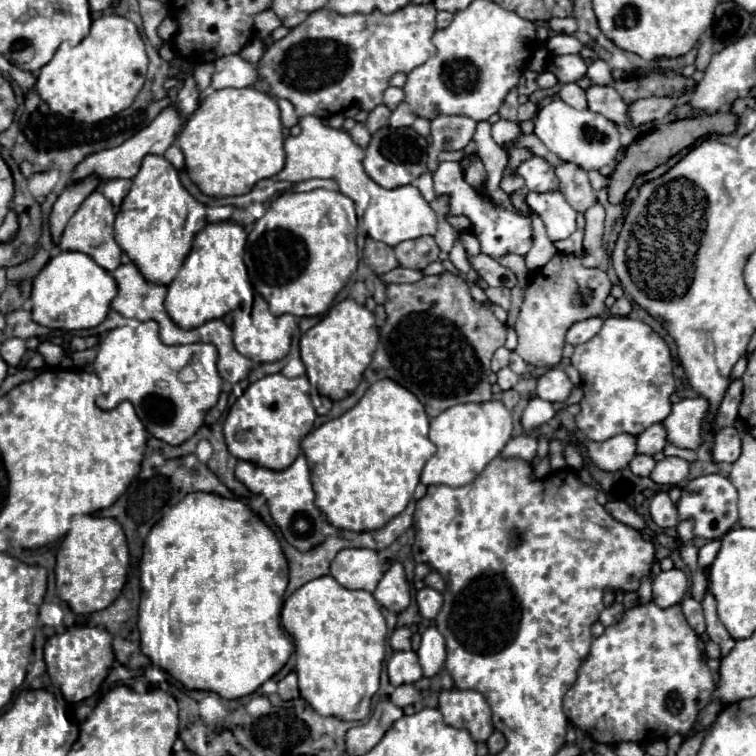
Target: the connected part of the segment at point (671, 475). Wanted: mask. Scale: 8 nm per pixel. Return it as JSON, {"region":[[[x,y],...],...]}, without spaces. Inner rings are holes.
{"region":[[[664,457],[656,463],[650,479],[658,485],[680,485],[686,481],[690,471],[690,463],[680,457]]]}

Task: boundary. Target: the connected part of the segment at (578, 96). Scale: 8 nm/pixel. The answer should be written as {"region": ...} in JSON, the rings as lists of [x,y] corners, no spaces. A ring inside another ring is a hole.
{"region":[[[562,83],[560,91],[558,91],[558,97],[568,103],[570,107],[574,109],[586,109],[586,95],[584,95],[584,89],[578,87],[576,83]]]}

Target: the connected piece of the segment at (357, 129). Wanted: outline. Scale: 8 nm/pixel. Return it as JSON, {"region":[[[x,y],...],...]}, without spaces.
{"region":[[[356,123],[354,129],[350,131],[350,135],[352,135],[352,139],[354,139],[360,147],[366,147],[368,141],[370,141],[370,133],[368,133],[368,129],[366,129],[364,123]]]}

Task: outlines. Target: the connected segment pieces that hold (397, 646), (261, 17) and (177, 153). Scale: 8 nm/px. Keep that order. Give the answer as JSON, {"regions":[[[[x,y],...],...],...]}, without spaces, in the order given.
{"regions":[[[[398,627],[390,637],[390,647],[394,651],[408,651],[410,649],[410,631],[408,627]]],[[[266,9],[264,13],[258,13],[256,15],[256,21],[254,21],[254,27],[256,27],[256,37],[260,39],[266,39],[270,37],[270,33],[280,27],[282,21],[276,17],[276,13],[272,9]]],[[[172,145],[172,147],[168,147],[166,149],[166,153],[164,153],[164,157],[180,171],[180,169],[184,169],[184,155],[182,155],[182,151],[176,147],[176,145]]]]}

